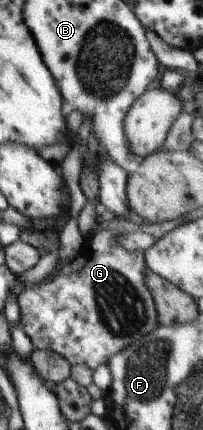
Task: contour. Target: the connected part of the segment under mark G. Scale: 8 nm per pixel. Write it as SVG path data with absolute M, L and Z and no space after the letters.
M103 229L86 237L80 254L57 273L27 287L18 296L21 330L31 339L35 350L51 349L65 357L70 365L83 363L95 370L138 338L158 326L158 313L151 291L147 289L147 263L143 251L127 251L117 243L117 234Z

